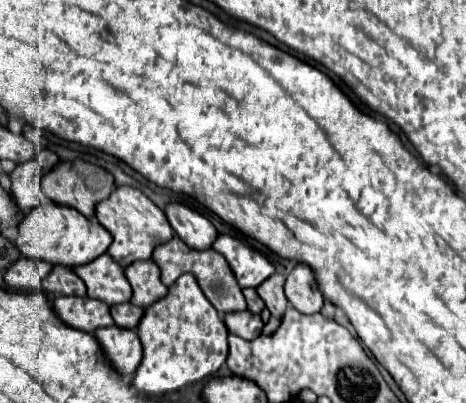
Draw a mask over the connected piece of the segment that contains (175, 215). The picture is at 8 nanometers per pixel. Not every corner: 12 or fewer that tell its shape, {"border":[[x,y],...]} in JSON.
{"border":[[177,202],[165,216],[177,236],[195,250],[211,248],[215,226]]}

